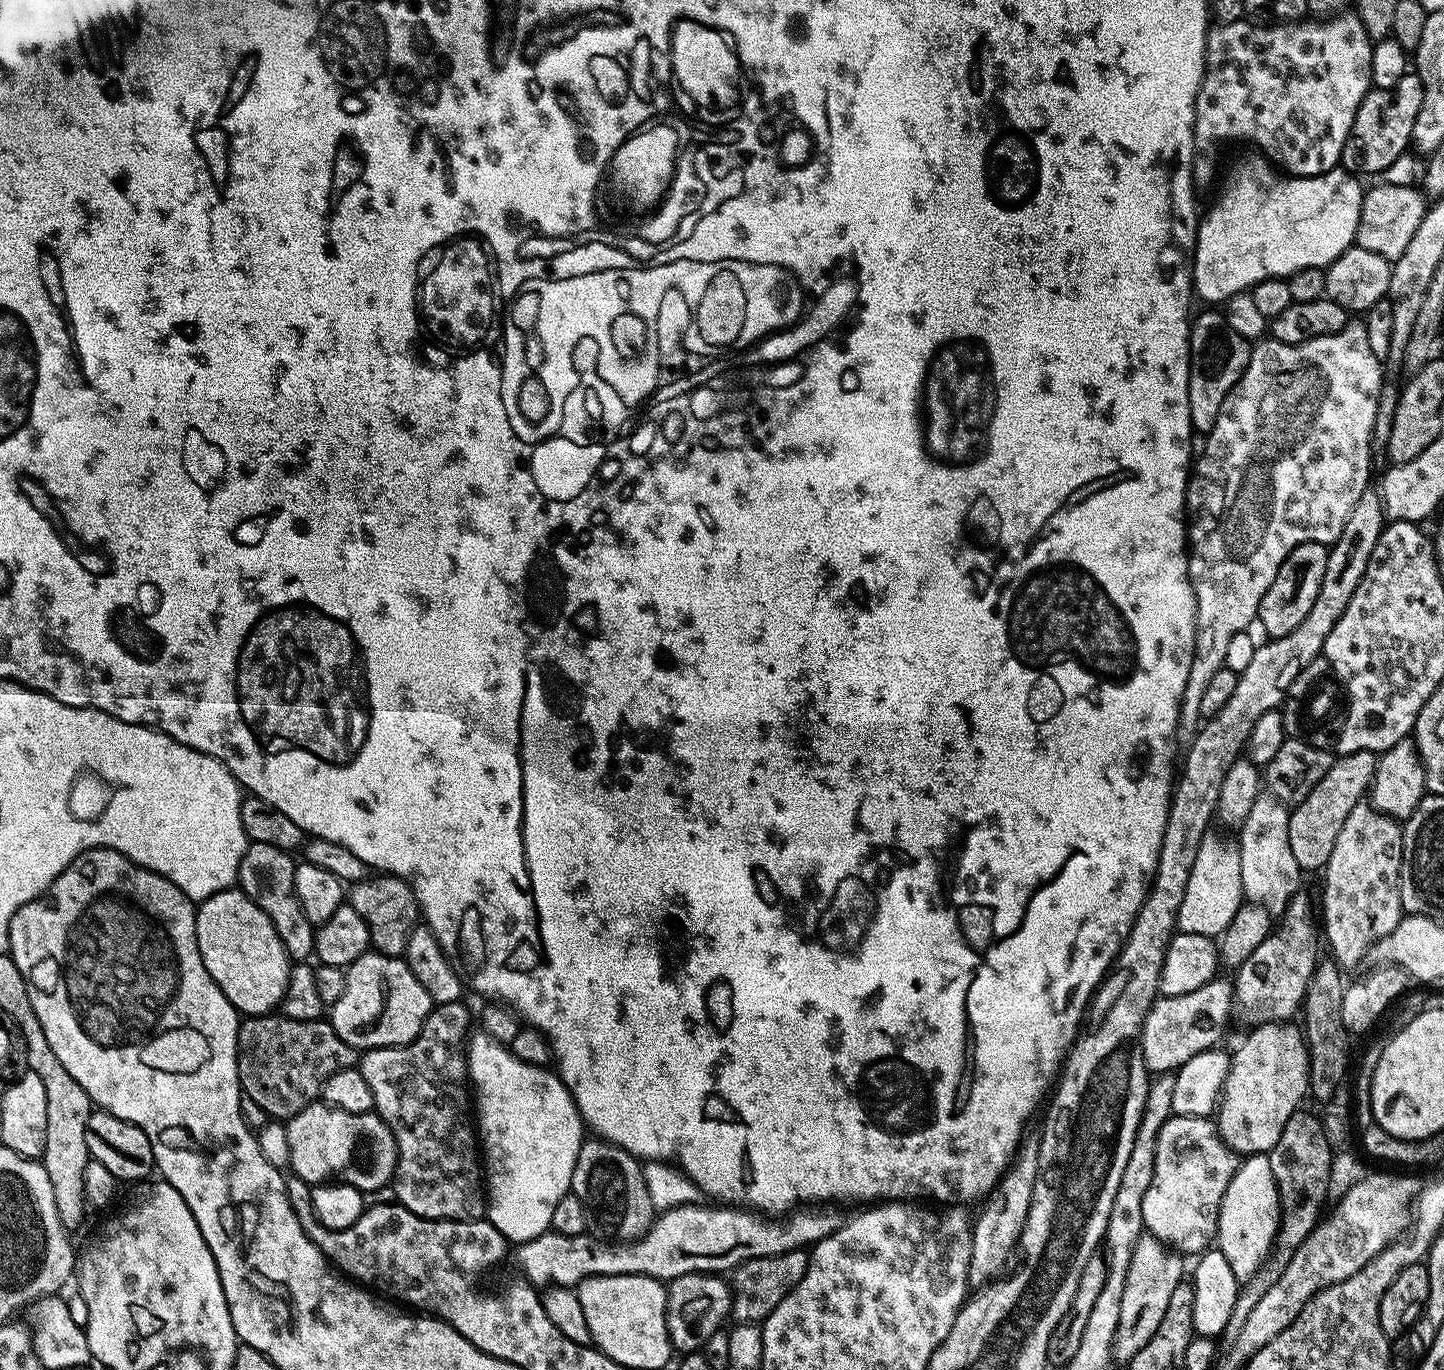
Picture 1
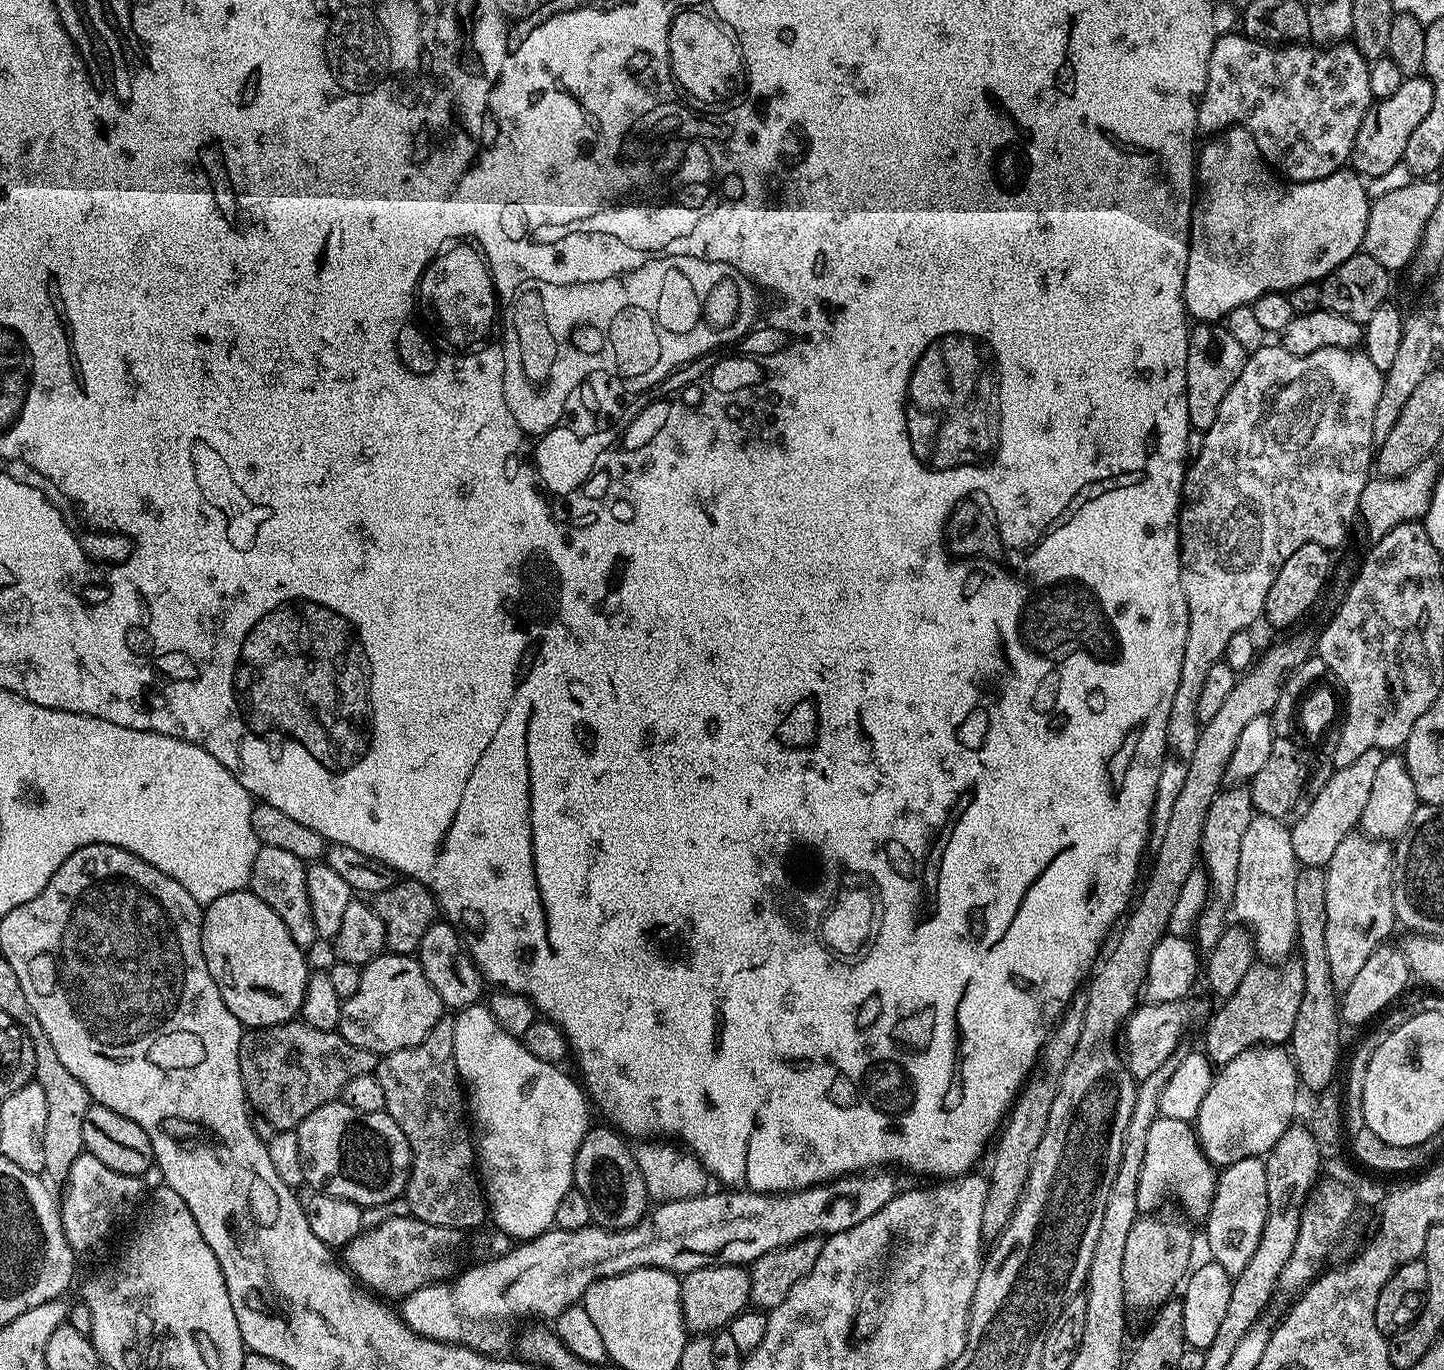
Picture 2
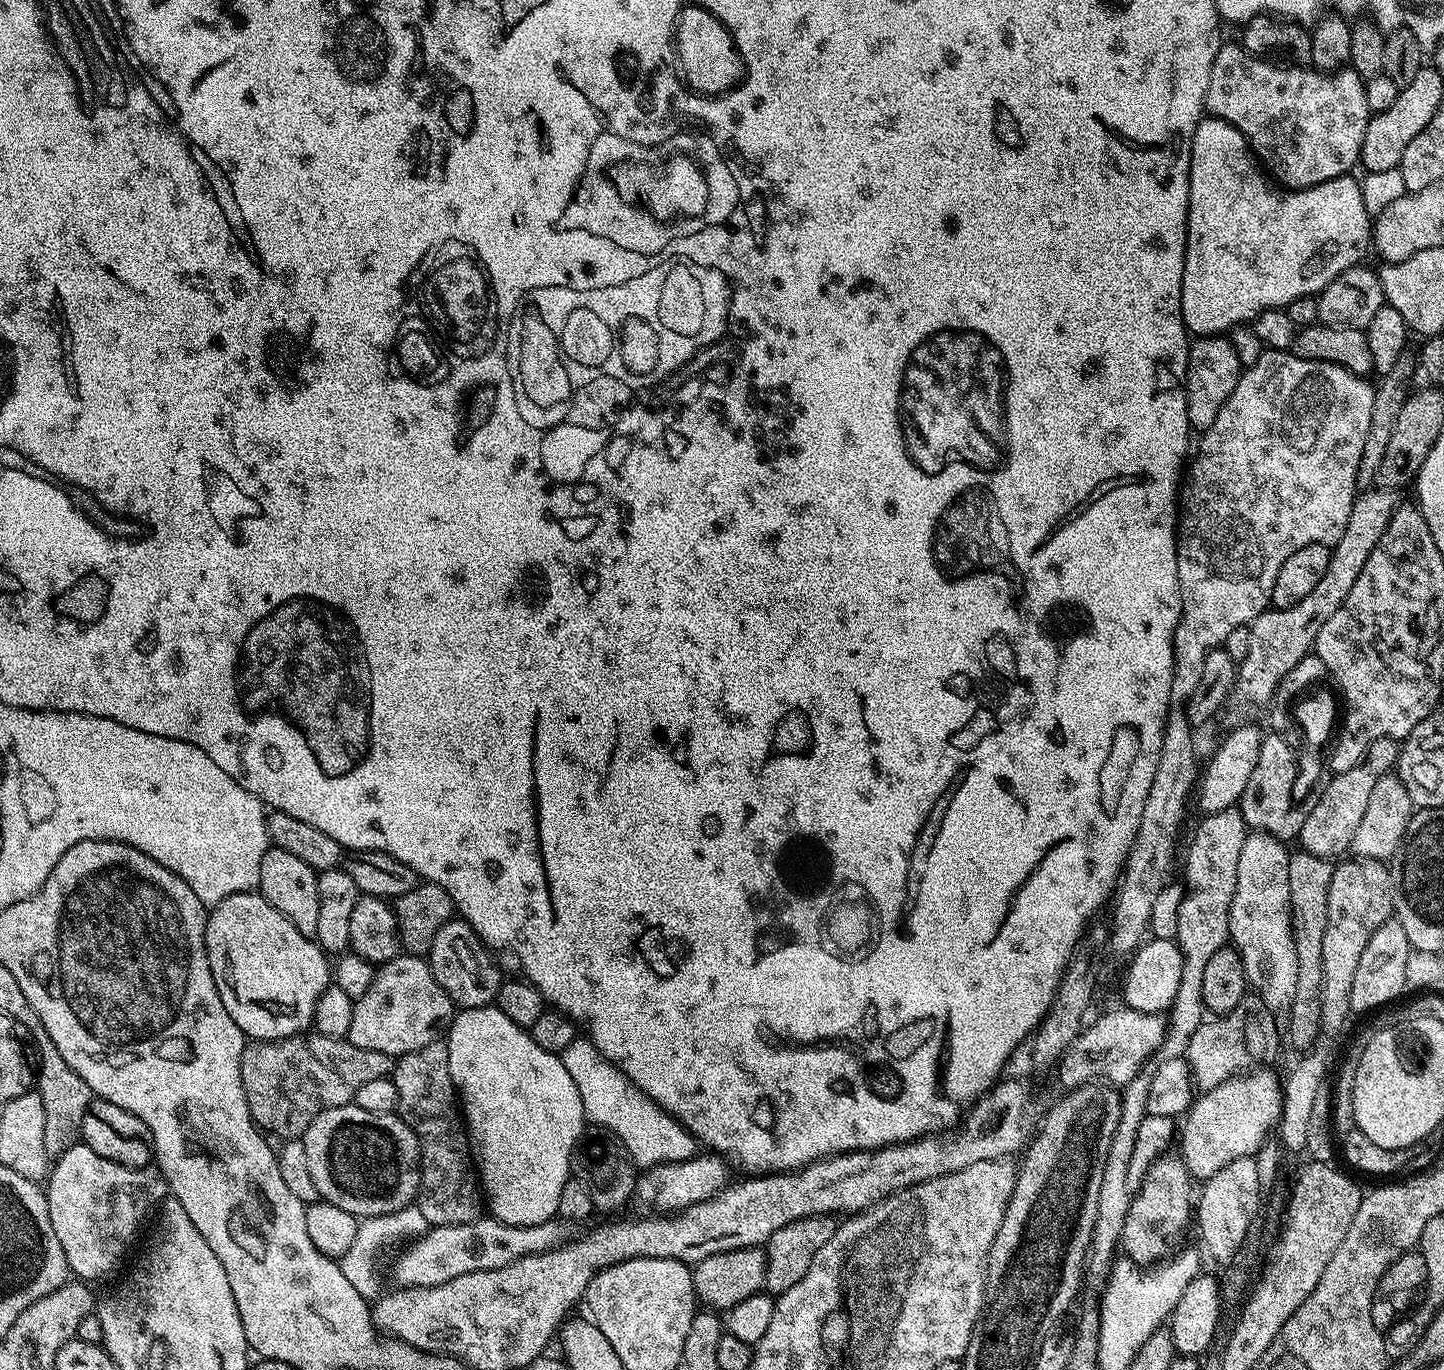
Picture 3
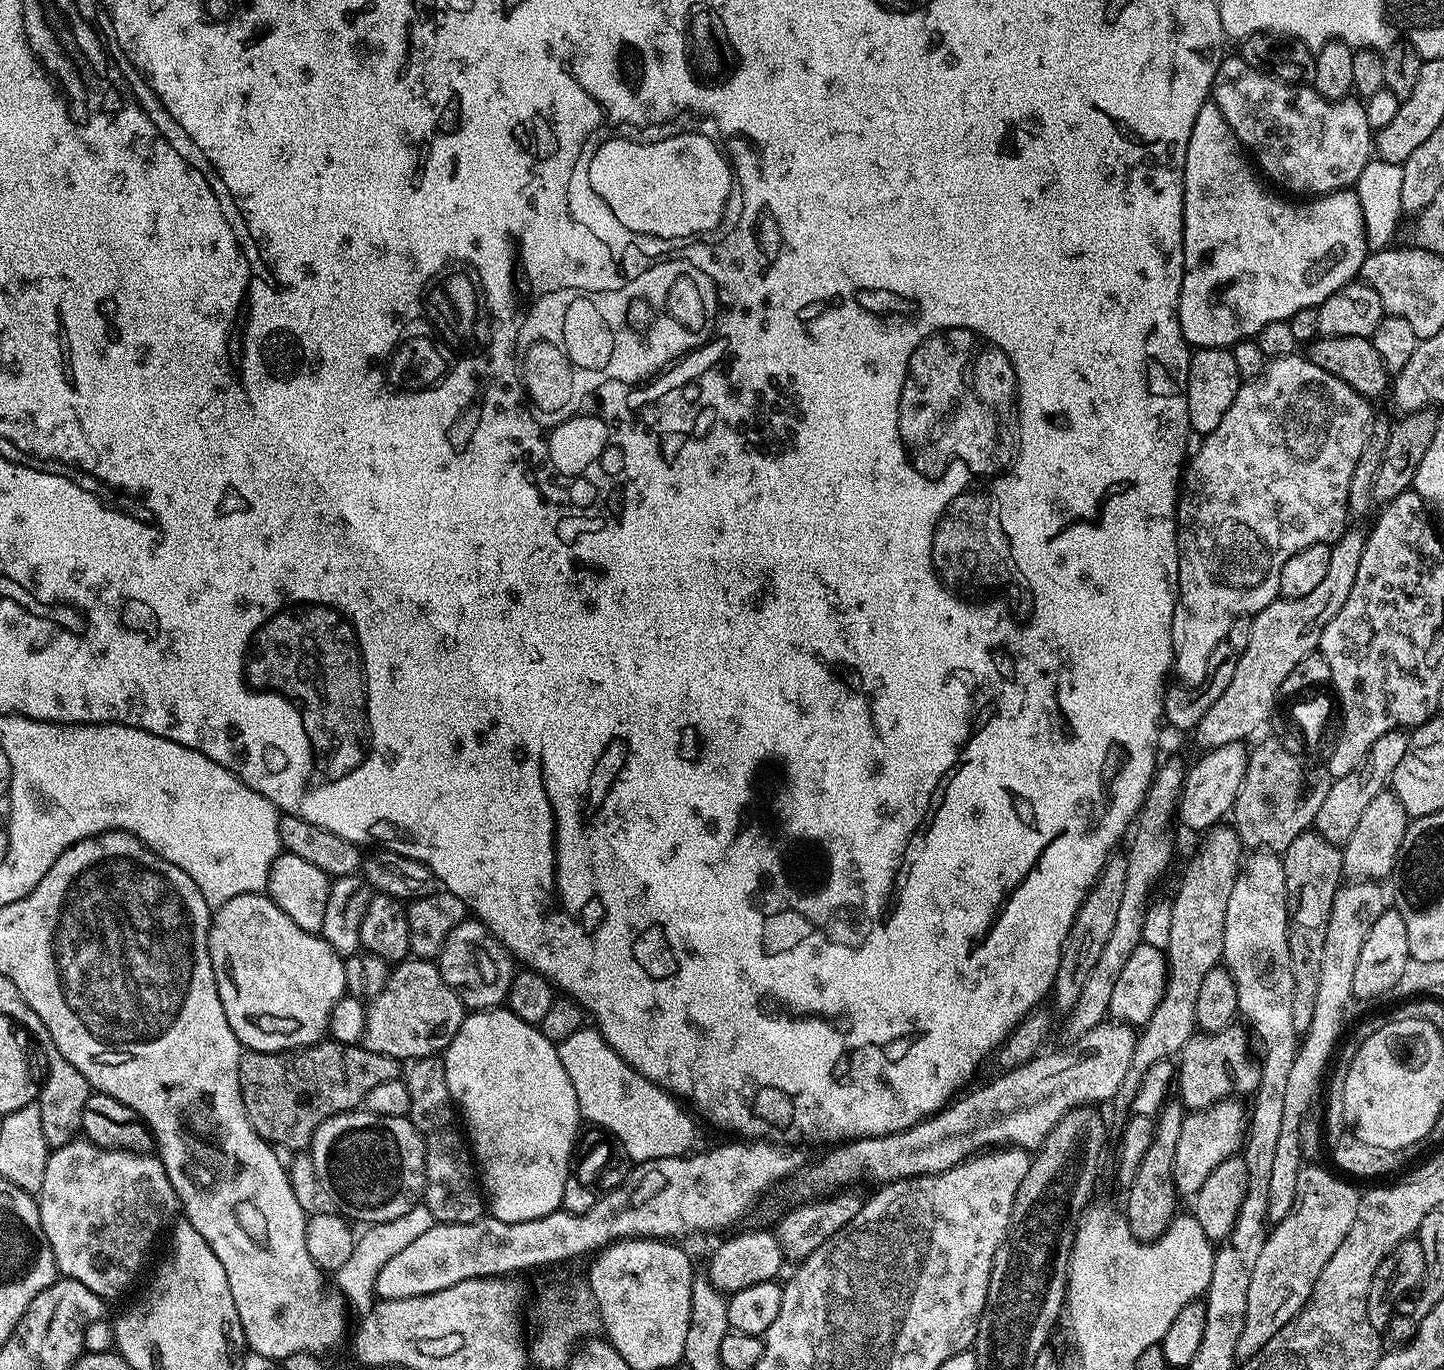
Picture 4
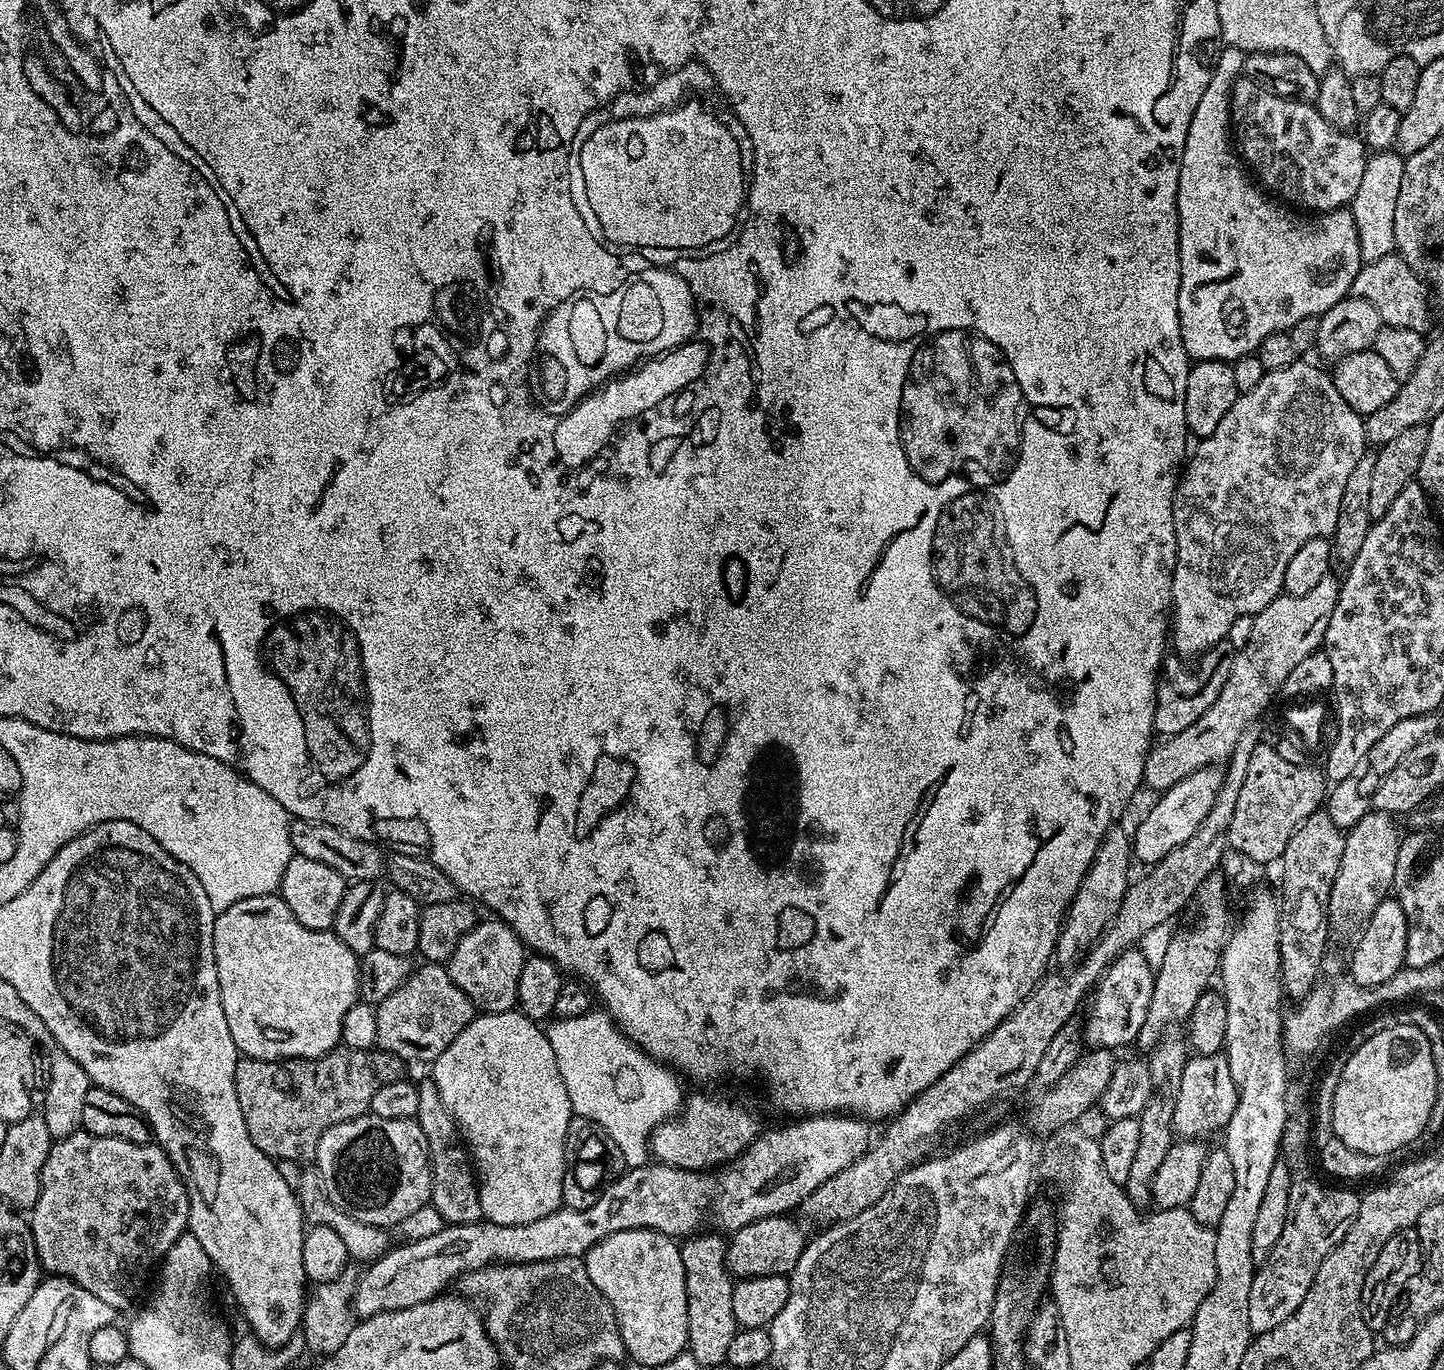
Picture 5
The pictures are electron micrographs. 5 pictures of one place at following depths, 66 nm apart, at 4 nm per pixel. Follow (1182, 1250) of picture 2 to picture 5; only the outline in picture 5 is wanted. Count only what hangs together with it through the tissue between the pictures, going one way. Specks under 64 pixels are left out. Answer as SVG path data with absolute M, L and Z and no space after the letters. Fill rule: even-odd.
M1169 1034L1151 1049L1147 1057L1148 1073L1152 1083L1152 1093L1146 1106L1140 1111L1138 1117L1140 1129L1138 1130L1138 1150L1134 1150L1134 1162L1130 1162L1130 1178L1122 1185L1128 1197L1136 1203L1136 1207L1144 1210L1149 1207L1152 1198L1152 1179L1158 1174L1158 1166L1174 1143L1172 1123L1174 1122L1174 1106L1178 1102L1178 1089L1182 1087L1182 1070L1186 1066L1190 1052L1185 1041ZM1147 1206L1147 1207L1146 1207Z

